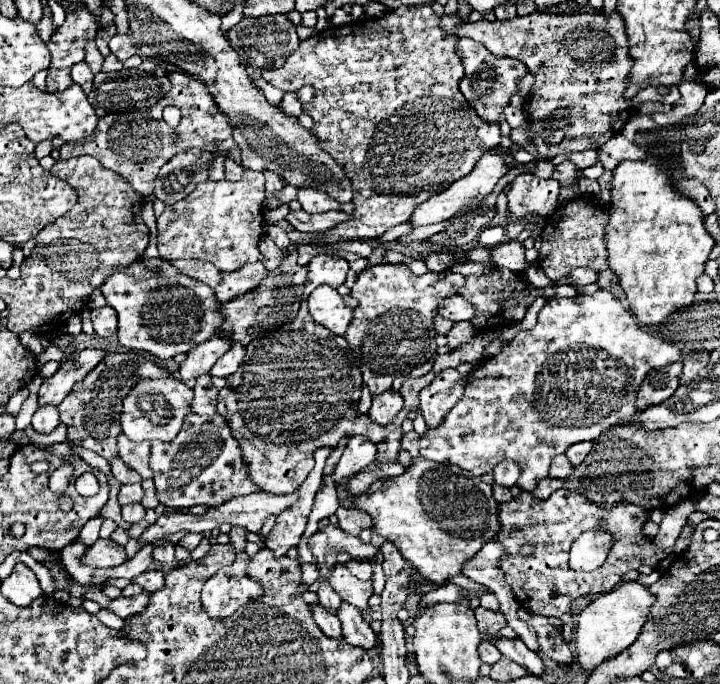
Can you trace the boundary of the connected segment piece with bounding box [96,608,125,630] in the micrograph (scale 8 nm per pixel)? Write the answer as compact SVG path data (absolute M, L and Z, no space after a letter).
M102 608L96 614L96 616L104 625L115 630L121 630L125 623L124 619L120 618L105 608Z

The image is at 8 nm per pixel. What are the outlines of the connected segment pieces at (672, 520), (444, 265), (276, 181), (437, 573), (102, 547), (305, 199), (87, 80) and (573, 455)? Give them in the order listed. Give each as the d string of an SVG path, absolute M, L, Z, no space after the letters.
M684 500L682 504L664 512L664 520L660 524L660 532L654 536L654 544L660 548L670 548L678 540L682 528L688 522L688 516L696 510L692 500Z
M430 254L425 259L425 264L432 272L444 272L452 266L452 256L450 254Z
M264 170L264 178L266 178L266 192L268 194L274 194L274 192L280 192L284 182L278 174L274 174L272 170Z
M422 456L414 458L412 464L404 468L404 474L384 478L384 486L380 490L366 490L354 496L354 506L360 512L372 516L372 528L380 536L390 540L424 578L440 586L446 584L450 576L460 574L462 564L470 556L474 556L488 540L492 540L496 536L496 530L500 528L500 522L496 518L498 502L492 498L492 486L488 482L468 474L466 470L460 470L458 466L442 466Z
M98 540L94 542L86 556L84 562L88 562L88 566L100 566L100 568L110 568L110 566L120 566L128 560L124 546L112 542L112 540Z
M310 188L298 190L298 202L302 204L302 210L306 210L310 214L314 214L314 212L323 213L340 208L340 204L332 196L328 196L326 192L310 190Z
M80 62L76 66L72 66L72 72L70 72L70 78L74 84L78 84L86 94L92 90L92 74L88 70L88 64L86 62Z
M578 442L578 444L572 444L564 454L572 462L572 466L578 466L582 464L582 460L588 456L590 450L592 450L592 442Z

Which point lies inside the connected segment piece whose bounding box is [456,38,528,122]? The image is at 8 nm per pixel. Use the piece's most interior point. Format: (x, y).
(492, 79)

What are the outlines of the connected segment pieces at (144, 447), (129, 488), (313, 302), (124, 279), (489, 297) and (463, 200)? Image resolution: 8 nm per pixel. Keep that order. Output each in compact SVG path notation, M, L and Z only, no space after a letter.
M122 432L118 436L118 454L120 458L132 466L132 470L136 470L142 478L152 478L152 470L148 464L148 456L150 456L150 442L132 442L126 438L126 434Z
M124 484L118 494L118 504L128 504L128 502L140 502L144 496L144 490L140 484Z
M318 286L310 294L308 310L318 324L326 326L330 332L338 336L346 336L348 324L354 318L354 310L348 304L344 306L342 296L330 286Z
M168 260L134 262L126 268L120 268L118 272L114 272L114 276L108 278L100 288L102 288L102 294L108 302L108 306L112 306L118 314L120 346L124 346L126 350L148 352L162 360L174 358L178 352L186 352L192 346L198 346L198 344L210 340L212 334L216 334L220 322L224 322L218 312L220 304L216 304L216 298L212 298L212 288L204 286L204 282L196 282L194 278L178 274L178 270L174 270L172 262L168 262Z
M478 248L478 250L470 250L466 252L466 260L468 262L478 262L484 264L484 272L478 275L469 275L466 277L466 284L462 288L456 290L456 294L464 296L470 304L474 304L476 314L470 320L470 324L474 326L474 330L478 334L486 332L486 330L494 330L494 328L502 328L502 326L510 326L512 322L520 322L526 316L526 310L532 306L532 302L542 296L546 300L554 298L556 292L554 290L538 290L534 288L522 274L516 274L508 268L500 268L494 266L490 262L490 248Z
M486 152L486 154L478 160L478 164L474 166L474 170L472 170L468 176L460 178L460 180L454 182L448 190L444 190L444 192L432 196L432 198L426 200L424 204L416 206L416 210L414 210L414 214L410 216L408 222L410 222L412 226L424 226L424 224L444 222L444 220L450 220L450 218L452 218L454 214L458 214L460 210L464 210L466 206L472 206L472 202L480 202L480 198L486 198L486 196L494 190L496 182L508 172L508 166L504 164L504 158L506 158L506 156Z

